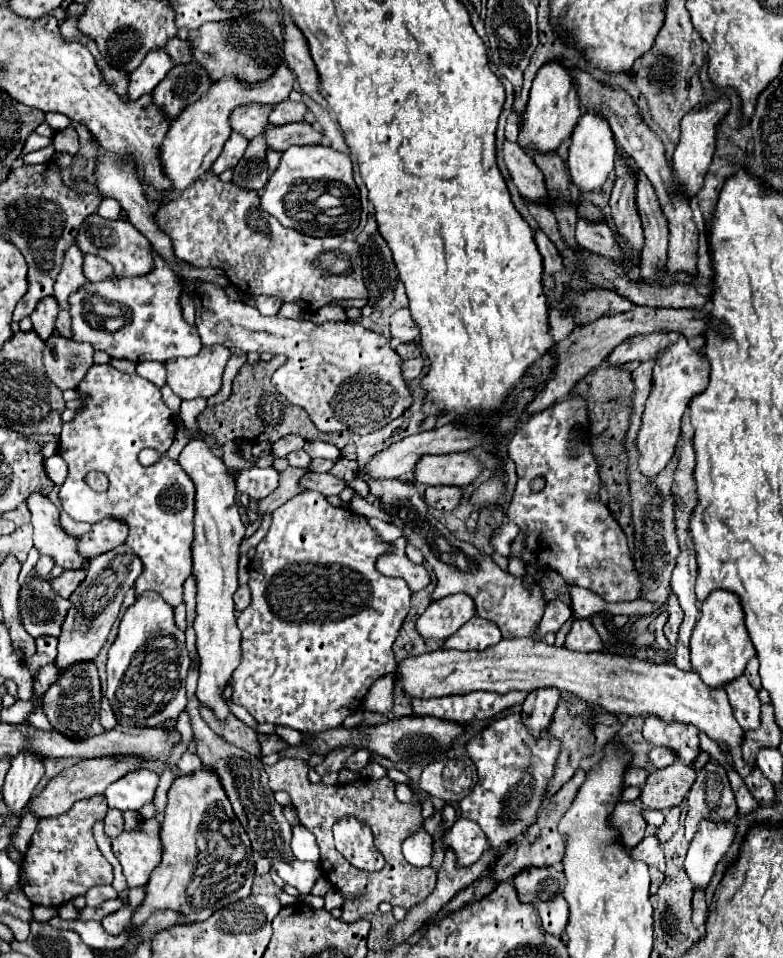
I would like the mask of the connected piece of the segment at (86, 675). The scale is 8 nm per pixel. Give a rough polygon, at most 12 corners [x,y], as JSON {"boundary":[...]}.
{"boundary":[[82,662],[44,694],[44,714],[66,738],[104,732],[100,680]]}

